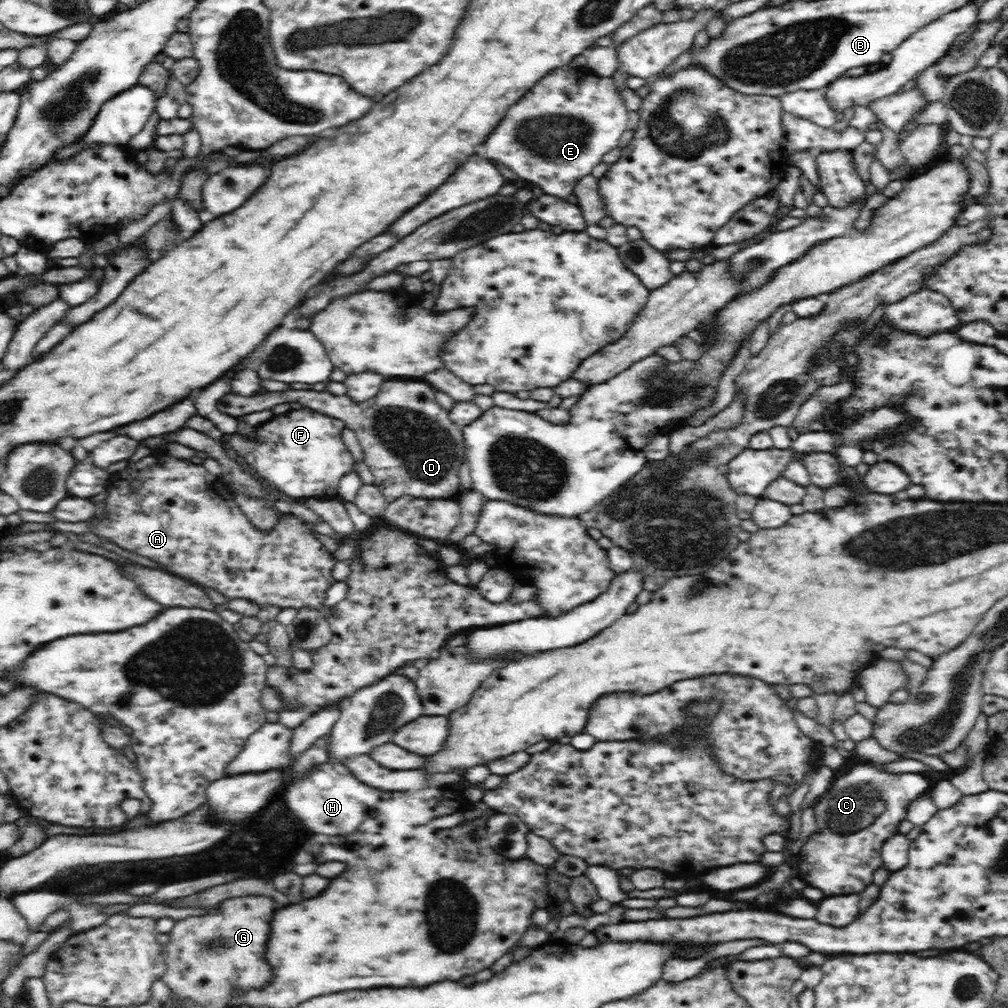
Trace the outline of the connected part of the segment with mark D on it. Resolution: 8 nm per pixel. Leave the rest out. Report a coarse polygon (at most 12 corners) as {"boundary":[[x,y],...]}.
{"boundary":[[425,380],[371,399],[286,389],[226,393],[235,418],[284,402],[340,419],[386,504],[457,498],[462,426]]}

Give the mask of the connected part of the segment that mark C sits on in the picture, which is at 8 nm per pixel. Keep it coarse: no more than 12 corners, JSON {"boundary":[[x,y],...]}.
{"boundary":[[858,764],[813,803],[798,872],[856,894],[933,781]]}

